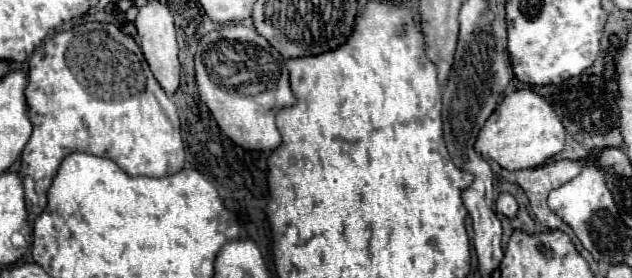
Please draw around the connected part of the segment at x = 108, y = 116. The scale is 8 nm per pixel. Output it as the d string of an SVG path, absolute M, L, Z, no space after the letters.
M82 22L70 30L56 32L32 54L26 100L34 132L22 150L20 176L24 182L28 212L40 214L46 192L58 172L62 158L70 152L86 152L114 160L128 176L162 178L184 166L184 144L180 136L178 108L156 82L146 58L132 36L114 22Z

